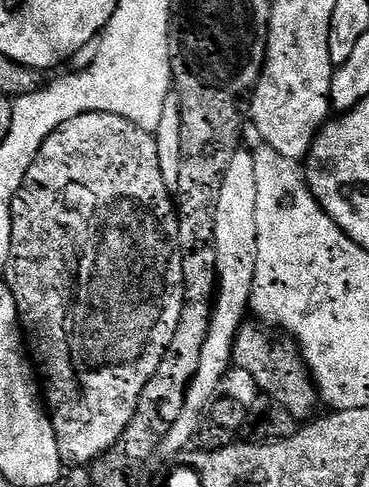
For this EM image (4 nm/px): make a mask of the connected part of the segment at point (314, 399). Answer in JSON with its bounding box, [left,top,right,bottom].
[231,323,321,422]

